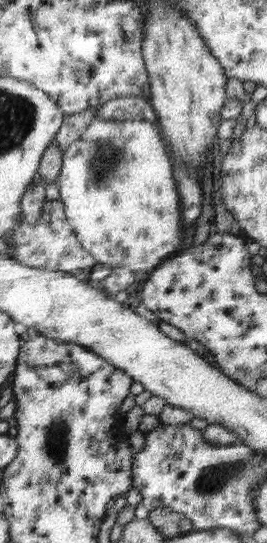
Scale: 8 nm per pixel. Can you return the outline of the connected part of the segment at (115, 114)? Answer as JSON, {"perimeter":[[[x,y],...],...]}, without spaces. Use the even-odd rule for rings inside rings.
{"perimeter":[[[125,96],[117,97],[115,99],[106,101],[104,104],[98,107],[95,120],[107,121],[108,123],[115,121],[119,122],[135,122],[136,120],[151,121],[153,124],[157,124],[158,118],[156,112],[151,105],[151,102],[143,96]]]}

